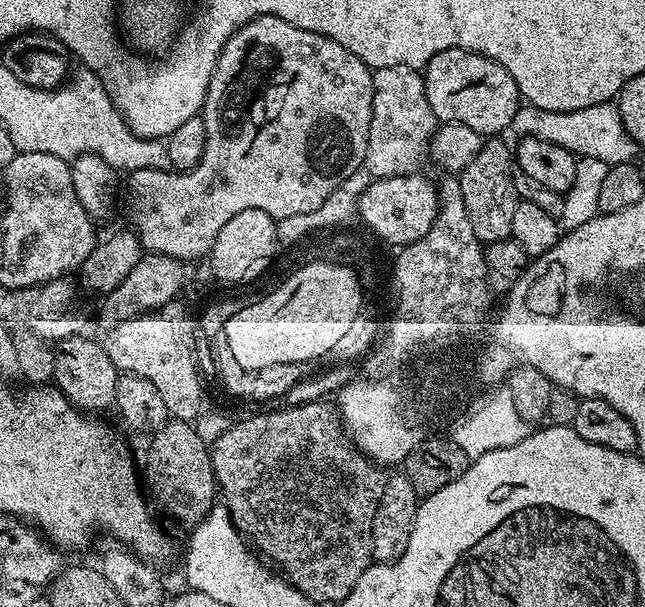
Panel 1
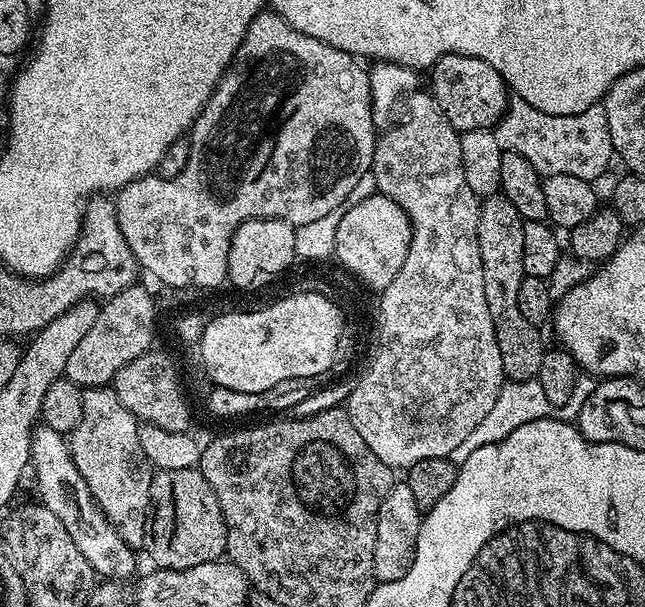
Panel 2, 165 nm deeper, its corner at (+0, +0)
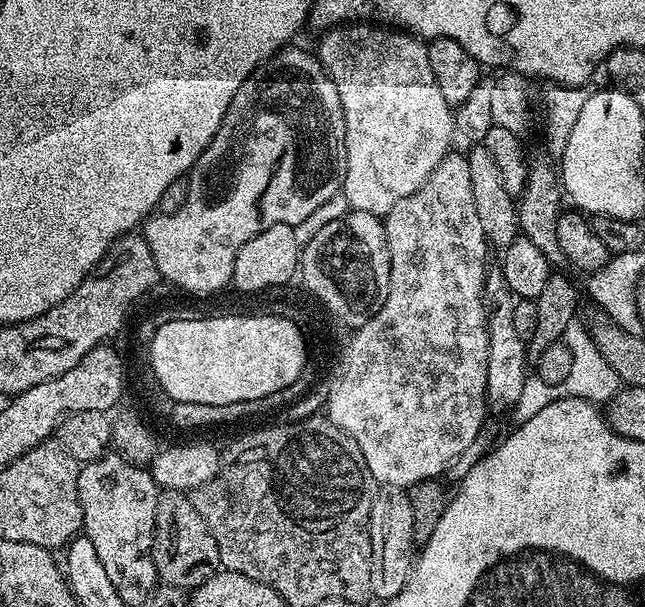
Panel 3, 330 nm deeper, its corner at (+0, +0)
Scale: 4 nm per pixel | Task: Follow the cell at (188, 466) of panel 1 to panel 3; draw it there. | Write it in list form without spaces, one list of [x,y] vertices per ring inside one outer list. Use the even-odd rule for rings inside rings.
[[[173,488],[161,491],[156,503],[154,555],[159,583],[185,590],[202,586],[202,582],[221,571],[218,542],[214,542],[214,534],[210,534],[189,493],[179,492]]]

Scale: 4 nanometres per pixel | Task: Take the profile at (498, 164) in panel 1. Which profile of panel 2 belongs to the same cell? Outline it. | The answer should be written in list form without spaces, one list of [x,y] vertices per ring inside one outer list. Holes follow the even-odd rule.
[[[502,194],[483,197],[478,218],[478,254],[482,258],[482,290],[486,290],[486,306],[490,306],[490,322],[494,322],[494,334],[498,338],[498,351],[502,354],[502,370],[509,381],[534,380],[546,351],[546,344],[540,337],[541,329],[526,322],[522,310],[518,310],[518,289],[524,281],[522,266],[522,230],[525,220],[518,210]]]

